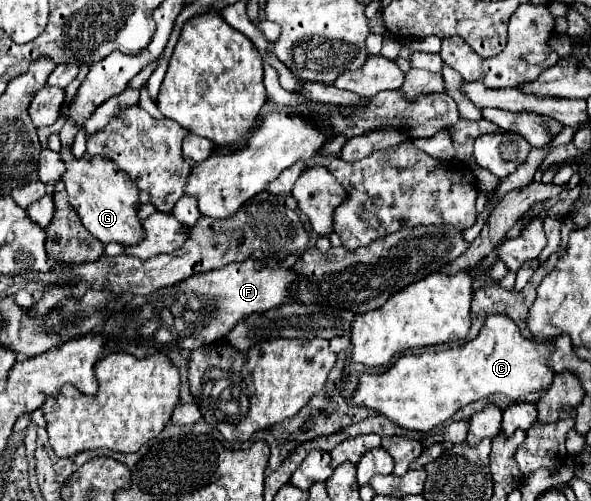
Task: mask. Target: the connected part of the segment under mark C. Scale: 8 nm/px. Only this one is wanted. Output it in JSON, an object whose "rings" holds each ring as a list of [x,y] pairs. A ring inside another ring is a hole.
{"rings":[[[489,315],[479,335],[465,345],[401,355],[385,373],[359,375],[357,389],[347,401],[357,407],[367,407],[403,429],[425,433],[451,419],[463,405],[493,393],[521,401],[533,391],[547,389],[555,377],[547,365],[547,357],[545,343],[525,339],[509,317]]]}

